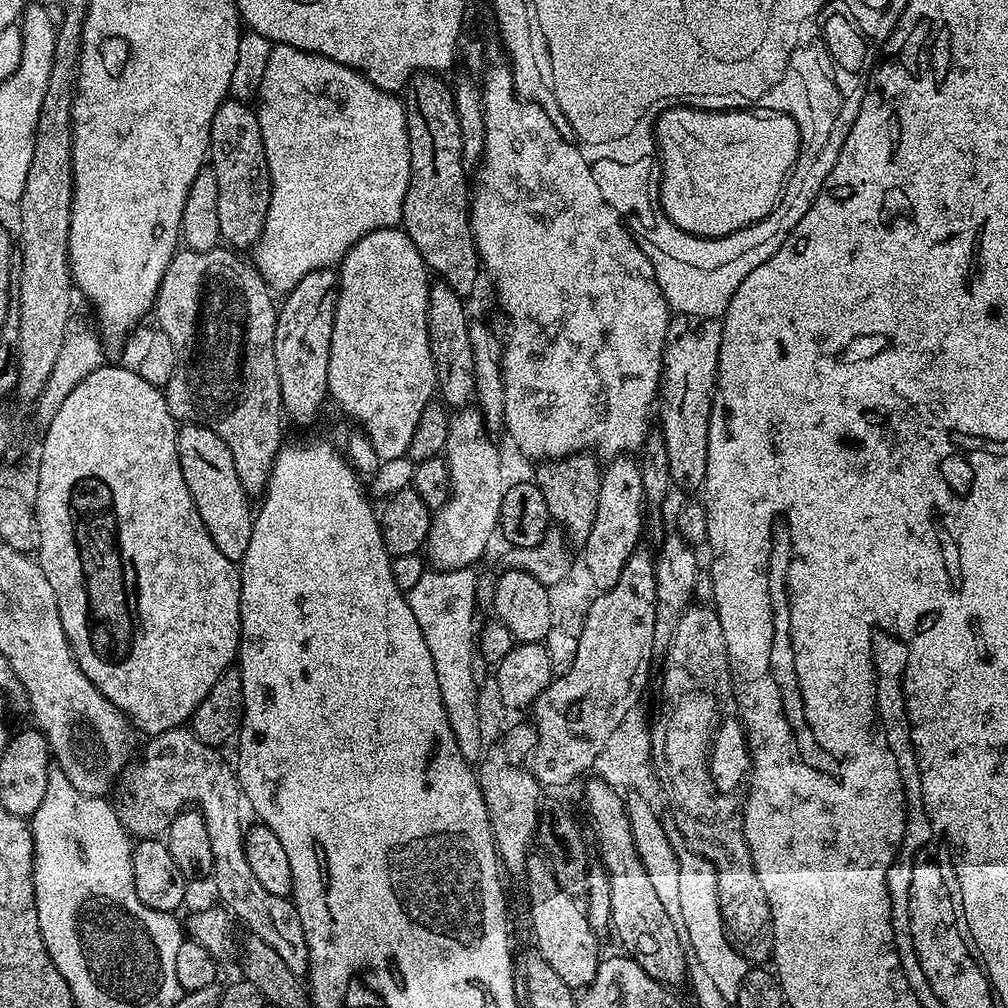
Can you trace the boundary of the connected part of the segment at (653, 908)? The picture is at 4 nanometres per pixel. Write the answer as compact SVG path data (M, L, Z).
M591 779L584 784L584 808L588 811L588 820L592 823L593 834L596 835L596 844L600 847L604 868L609 872L606 891L610 894L610 906L606 912L607 915L612 915L612 928L624 947L621 949L658 983L669 986L680 986L676 985L680 983L683 985L688 970L686 954L678 940L674 923L666 914L666 909L640 861L638 850L635 849L625 800L606 781Z

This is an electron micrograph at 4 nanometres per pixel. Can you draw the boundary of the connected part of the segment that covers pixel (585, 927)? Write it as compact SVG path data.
M540 854L528 857L526 881L528 880L528 920L532 923L532 936L536 951L550 962L550 966L562 977L562 982L573 990L583 990L598 974L602 959L600 940L588 921L588 916L579 908L577 897L566 894L554 878L552 866Z

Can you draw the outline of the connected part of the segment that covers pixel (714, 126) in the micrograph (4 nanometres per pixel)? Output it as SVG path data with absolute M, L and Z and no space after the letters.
M668 106L664 113L656 120L656 144L660 147L658 161L660 164L660 199L659 207L663 215L669 217L672 223L689 232L691 236L725 236L731 232L742 230L746 226L756 224L759 220L765 220L780 203L780 197L787 184L792 169L796 167L796 159L800 153L800 131L794 122L794 118L783 116L780 112L768 112L761 114L756 110L705 110L703 108L678 108Z

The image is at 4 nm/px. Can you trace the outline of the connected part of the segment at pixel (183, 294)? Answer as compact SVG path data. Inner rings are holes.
M219 246L205 252L177 251L160 283L160 293L156 296L154 317L156 316L157 322L160 323L158 325L159 331L165 332L170 338L170 342L174 342L176 347L176 369L170 378L170 382L165 384L162 389L170 414L178 422L201 424L210 430L214 430L214 434L218 434L218 438L222 438L222 442L226 442L226 446L230 446L230 455L234 457L234 470L238 470L238 482L242 482L242 490L246 490L246 494L250 498L260 498L263 497L267 489L268 476L272 473L276 456L282 447L282 439L280 440L280 420L282 421L280 383L274 362L274 330L276 329L278 304L277 301L272 301L274 293L267 282L264 281L264 277L256 271L249 261L247 264L246 261L239 260L235 255L239 256L228 246Z

